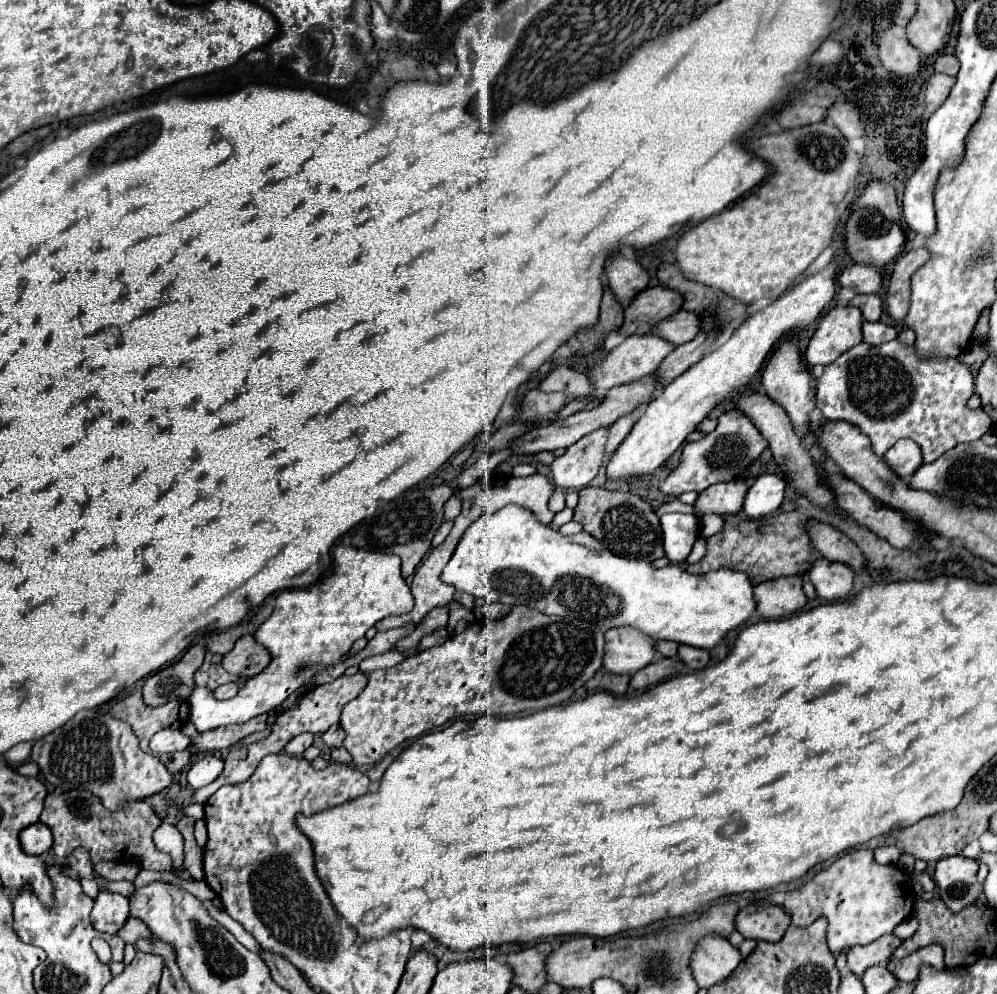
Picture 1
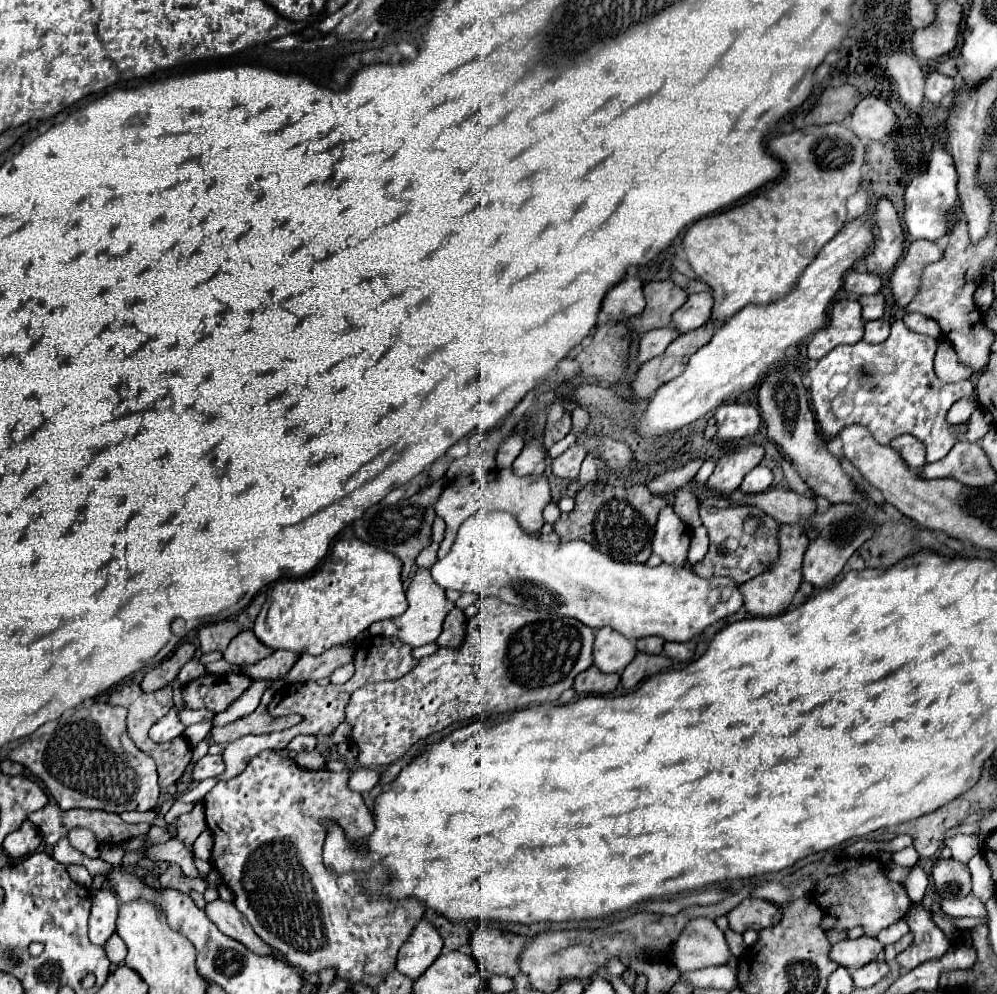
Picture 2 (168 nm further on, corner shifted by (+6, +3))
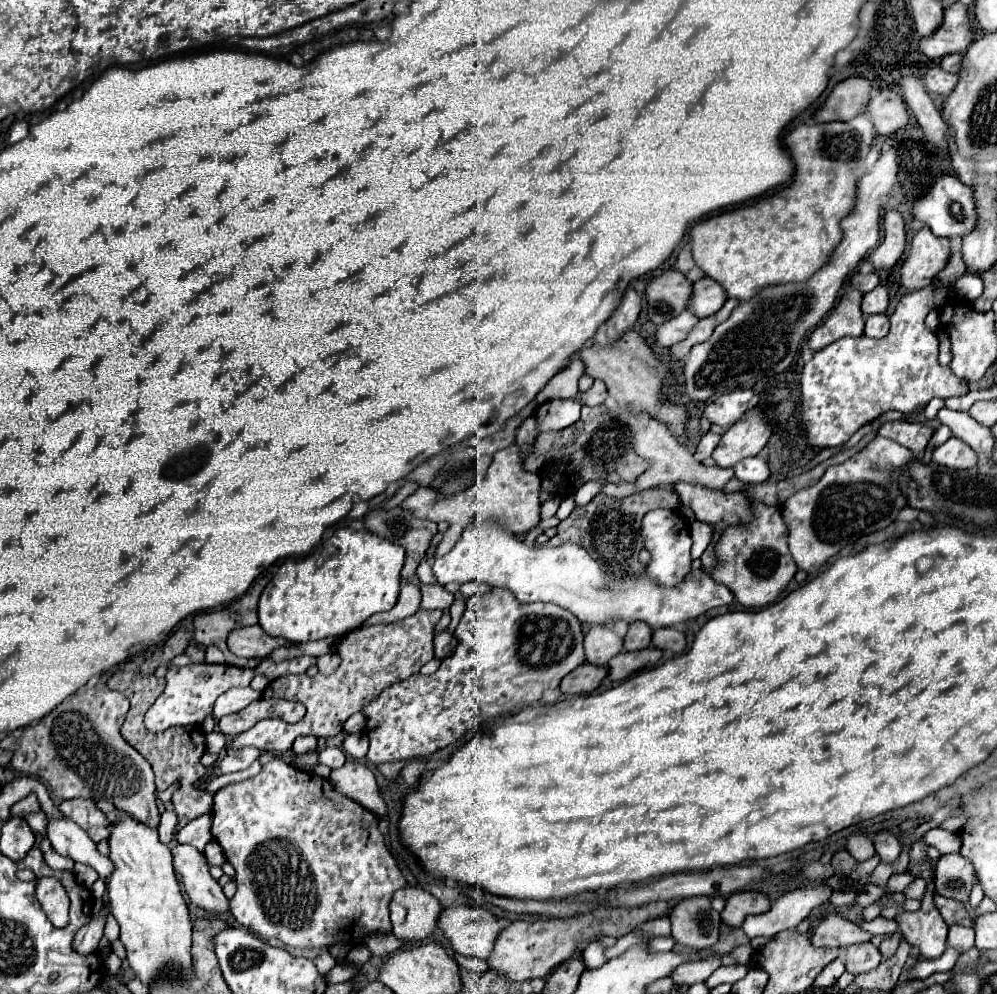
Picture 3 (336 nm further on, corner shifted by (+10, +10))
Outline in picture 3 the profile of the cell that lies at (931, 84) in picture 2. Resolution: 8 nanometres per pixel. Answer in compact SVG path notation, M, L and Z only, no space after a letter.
M933 66L933 68L927 72L927 78L925 78L927 90L933 92L933 94L941 94L941 96L947 96L947 94L955 88L957 82L959 82L959 74L945 72L945 70L939 68L939 66Z

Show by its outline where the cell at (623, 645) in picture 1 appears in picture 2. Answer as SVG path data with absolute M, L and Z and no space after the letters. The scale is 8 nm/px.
M611 627L597 631L593 659L603 673L621 673L637 655L637 647Z

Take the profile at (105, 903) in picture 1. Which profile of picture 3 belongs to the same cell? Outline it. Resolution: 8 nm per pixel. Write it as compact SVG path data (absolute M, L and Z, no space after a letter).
M103 910L99 918L93 918L87 926L77 930L75 940L73 940L75 952L79 952L83 956L97 952L97 946L99 946L99 940L103 936L103 928L105 928L105 914L107 914L107 910Z

